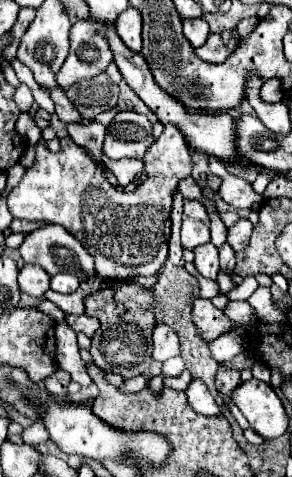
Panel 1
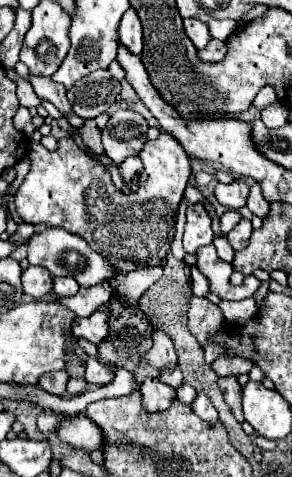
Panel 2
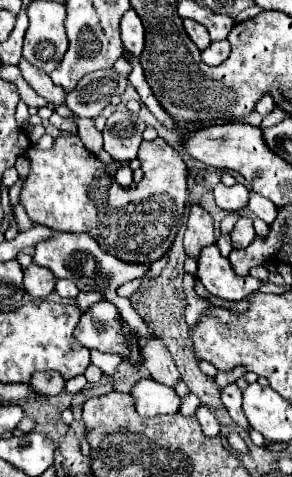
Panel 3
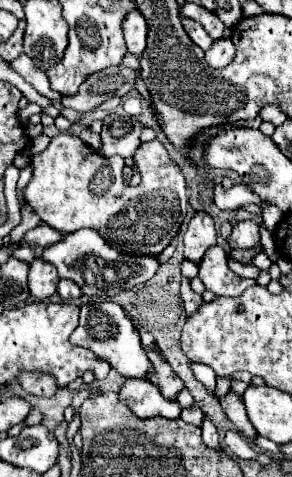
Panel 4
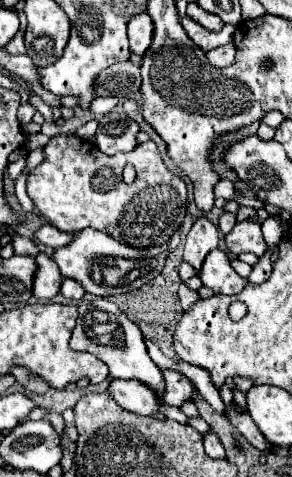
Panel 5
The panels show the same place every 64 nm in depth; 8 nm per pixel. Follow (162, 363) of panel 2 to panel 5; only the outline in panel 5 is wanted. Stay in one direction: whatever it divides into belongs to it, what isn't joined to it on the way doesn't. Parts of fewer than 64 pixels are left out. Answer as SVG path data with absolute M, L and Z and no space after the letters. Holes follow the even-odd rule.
M162 370L164 374L164 380L166 380L166 394L164 394L164 402L168 406L182 406L184 402L194 402L194 394L196 394L196 388L194 384L178 374L178 372L172 372L172 370Z

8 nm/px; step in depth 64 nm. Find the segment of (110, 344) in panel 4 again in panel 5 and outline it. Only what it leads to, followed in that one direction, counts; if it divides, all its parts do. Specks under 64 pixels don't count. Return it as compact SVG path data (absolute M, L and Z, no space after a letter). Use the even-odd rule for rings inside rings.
M98 298L94 302L82 302L78 310L80 310L80 316L76 320L76 328L70 338L70 348L76 352L90 352L96 358L100 358L108 366L110 376L114 378L138 380L146 384L150 390L154 390L158 404L162 404L162 396L166 390L164 376L162 376L162 370L150 360L140 328L132 320L128 320L128 316L124 316L124 312L116 308L116 304L104 298Z

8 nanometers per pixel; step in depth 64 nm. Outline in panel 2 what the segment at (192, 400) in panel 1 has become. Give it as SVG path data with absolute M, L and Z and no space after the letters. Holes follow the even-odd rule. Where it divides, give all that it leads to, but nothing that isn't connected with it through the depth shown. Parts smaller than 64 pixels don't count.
M198 392L196 400L194 400L194 404L192 404L192 410L194 410L194 414L200 416L208 426L214 426L216 420L218 420L216 408L214 408L212 402L208 400L208 396L204 396L204 394L200 394L200 392Z

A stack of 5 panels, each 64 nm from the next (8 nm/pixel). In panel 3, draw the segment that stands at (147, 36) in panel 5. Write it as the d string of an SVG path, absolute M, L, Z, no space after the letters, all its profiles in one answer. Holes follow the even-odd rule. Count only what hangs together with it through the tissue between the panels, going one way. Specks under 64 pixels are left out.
M130 8L130 10L122 16L120 28L122 28L122 42L124 42L126 50L128 50L132 56L138 58L138 56L142 54L142 50L144 50L144 26L142 26L140 16Z

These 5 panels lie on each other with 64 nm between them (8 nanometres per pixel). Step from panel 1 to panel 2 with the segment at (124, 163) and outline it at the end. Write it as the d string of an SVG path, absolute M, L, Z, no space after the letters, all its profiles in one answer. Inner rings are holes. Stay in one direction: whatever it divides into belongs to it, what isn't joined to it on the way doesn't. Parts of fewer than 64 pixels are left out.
M94 119L86 120L79 130L83 142L91 151L97 155L104 154L102 149L101 131L97 127ZM138 156L126 158L121 164L116 164L119 171L121 172L124 185L130 183L134 176L134 173L142 170L142 161Z

